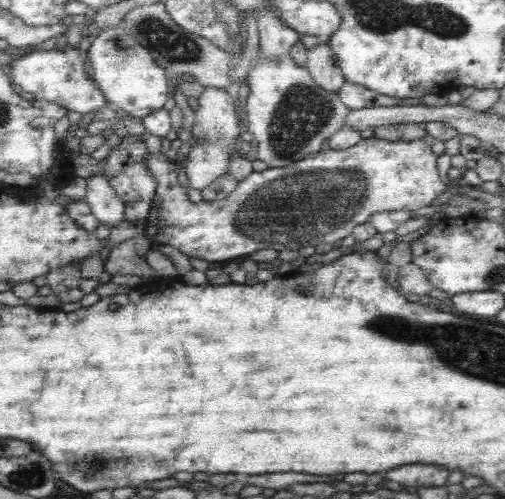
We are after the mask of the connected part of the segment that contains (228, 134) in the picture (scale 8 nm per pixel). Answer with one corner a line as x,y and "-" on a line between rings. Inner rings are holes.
205,87
203,93
198,98
199,107
195,110
195,123
193,127
190,127
190,131
193,133
192,137
196,137
199,140
199,146
193,147
194,150
190,152
186,164
186,176
190,181
189,187
202,191
204,188
211,185
216,179
228,174
230,154
238,152
237,141
240,141
240,127
243,122
236,113
234,93
230,90
224,90
216,87

